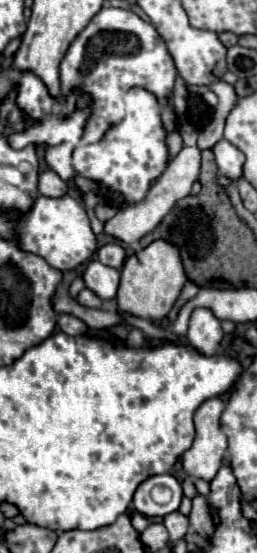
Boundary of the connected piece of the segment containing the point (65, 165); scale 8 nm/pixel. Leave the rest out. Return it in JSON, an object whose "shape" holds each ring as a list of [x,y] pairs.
{"shape":[[[57,145],[57,147],[47,147],[47,153],[45,153],[45,161],[47,165],[65,181],[73,179],[75,171],[73,171],[73,165],[71,165],[71,151],[73,151],[73,145]]]}

